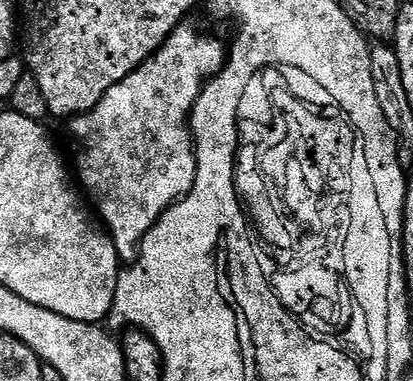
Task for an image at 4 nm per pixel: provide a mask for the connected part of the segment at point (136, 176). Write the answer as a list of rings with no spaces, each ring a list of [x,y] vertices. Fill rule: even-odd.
[[[183,23],[176,26],[154,56],[132,71],[132,75],[113,85],[92,111],[69,118],[70,137],[74,140],[72,169],[77,184],[83,194],[90,196],[89,204],[114,240],[123,262],[129,263],[138,257],[138,246],[144,235],[152,231],[163,211],[182,200],[194,185],[198,160],[194,154],[194,138],[190,136],[190,112],[206,82],[222,70],[227,56],[225,44],[222,46],[214,37],[198,37],[190,23]]]

